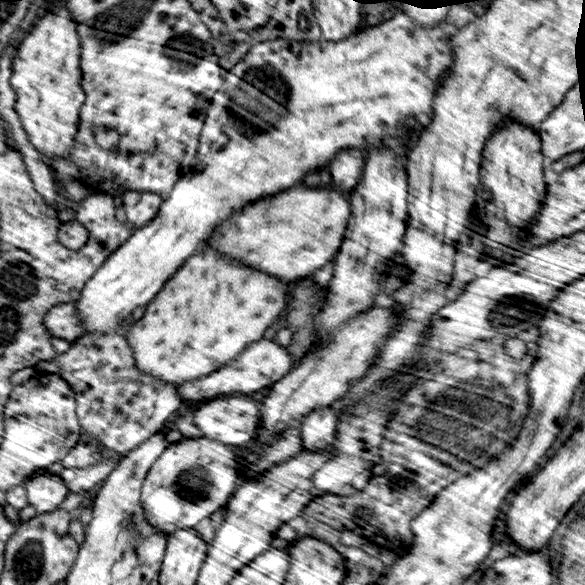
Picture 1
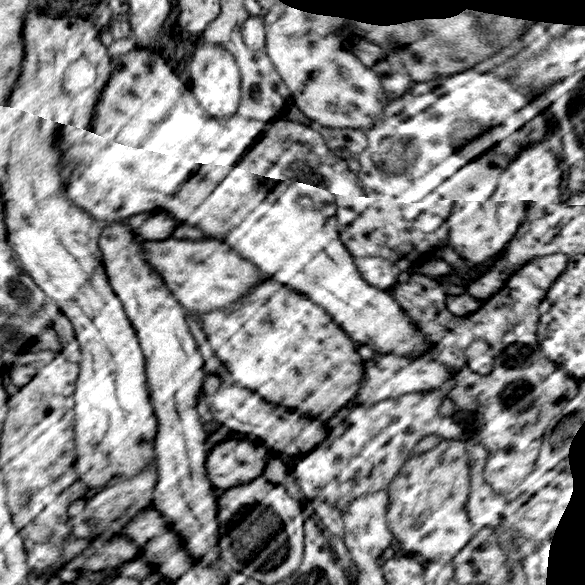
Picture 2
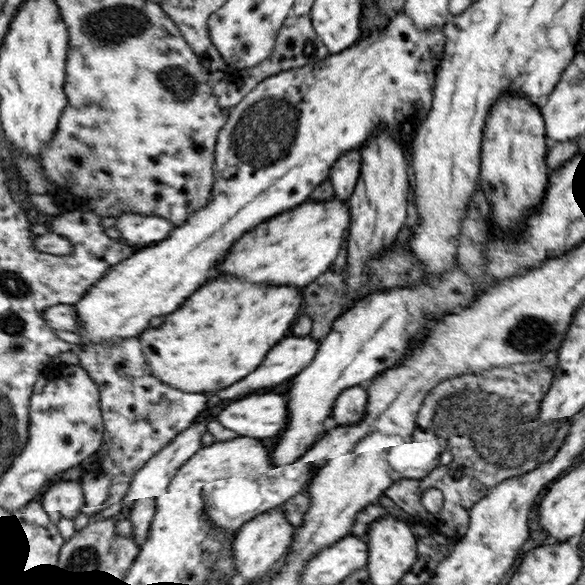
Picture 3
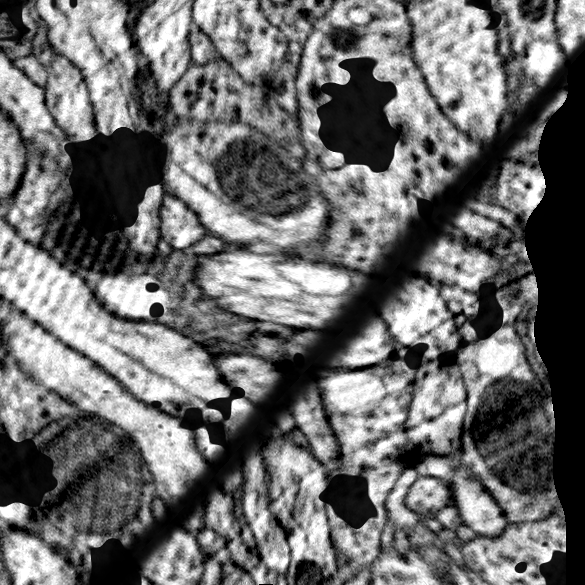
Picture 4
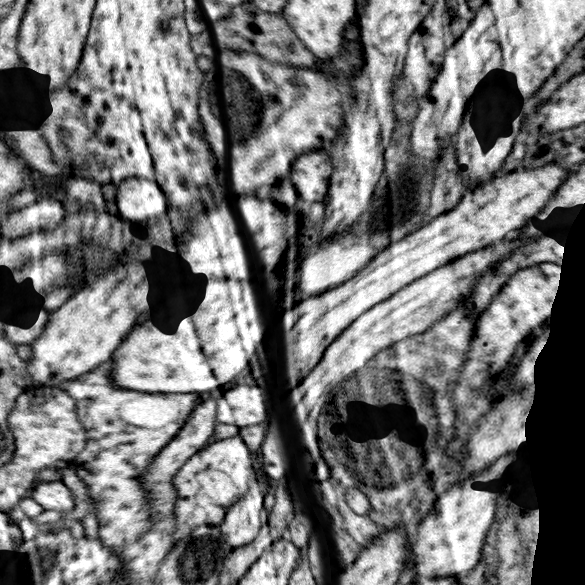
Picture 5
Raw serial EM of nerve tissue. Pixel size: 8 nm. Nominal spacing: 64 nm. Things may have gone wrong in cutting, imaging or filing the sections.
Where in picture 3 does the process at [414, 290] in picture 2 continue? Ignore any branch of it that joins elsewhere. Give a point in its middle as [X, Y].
[16, 280]

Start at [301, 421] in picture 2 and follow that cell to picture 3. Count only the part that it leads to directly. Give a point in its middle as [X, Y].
[289, 357]

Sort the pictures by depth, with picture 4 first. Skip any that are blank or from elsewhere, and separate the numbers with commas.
4, 5, 3, 1, 2

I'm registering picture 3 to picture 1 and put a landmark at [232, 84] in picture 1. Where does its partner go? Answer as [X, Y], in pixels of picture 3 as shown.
[235, 122]

